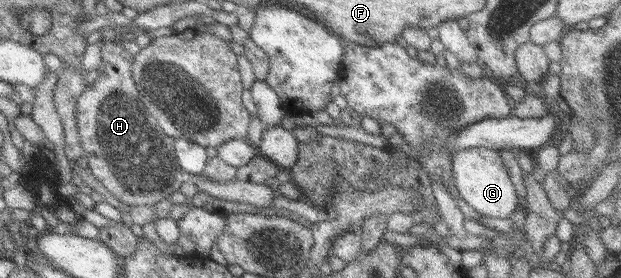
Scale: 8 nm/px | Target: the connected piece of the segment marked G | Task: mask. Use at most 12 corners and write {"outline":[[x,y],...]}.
{"outline":[[498,151],[452,154],[459,196],[508,219],[521,200]]}

